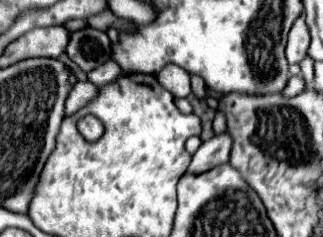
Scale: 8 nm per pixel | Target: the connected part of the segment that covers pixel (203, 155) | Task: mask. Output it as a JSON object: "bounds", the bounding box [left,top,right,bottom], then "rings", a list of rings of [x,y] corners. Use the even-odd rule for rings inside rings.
{"bounds":[186,132,232,174],"rings":[[[226,132],[202,142],[200,148],[192,154],[192,162],[186,172],[202,174],[202,172],[208,172],[220,164],[226,164],[228,156],[230,156],[230,146],[232,146],[232,140],[228,140]]]}

